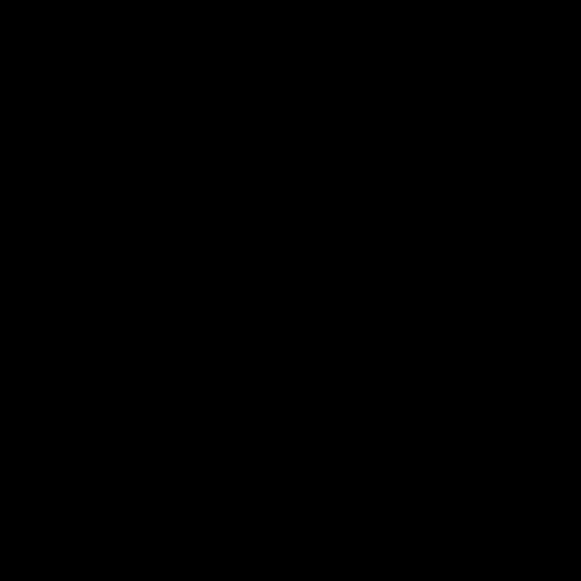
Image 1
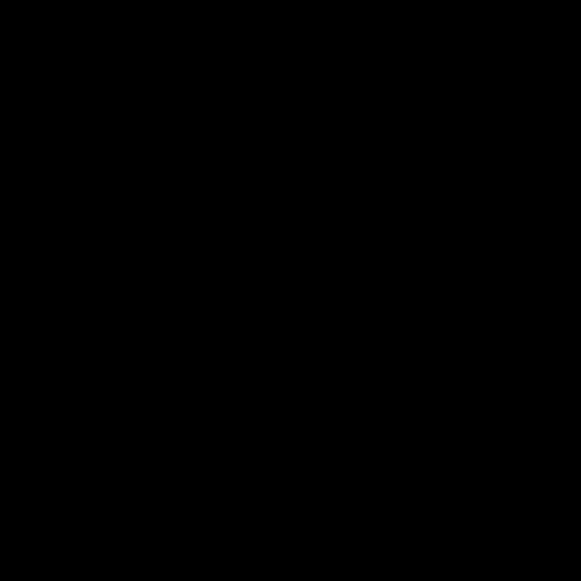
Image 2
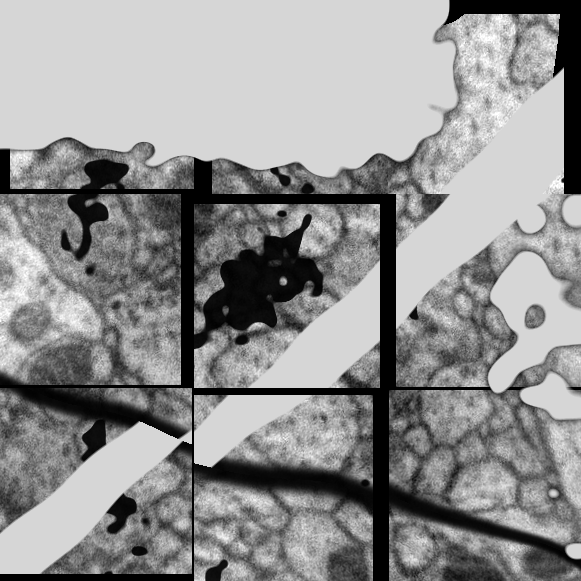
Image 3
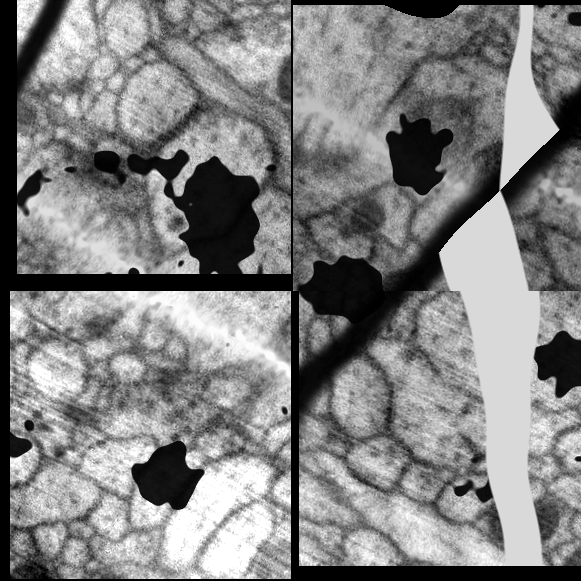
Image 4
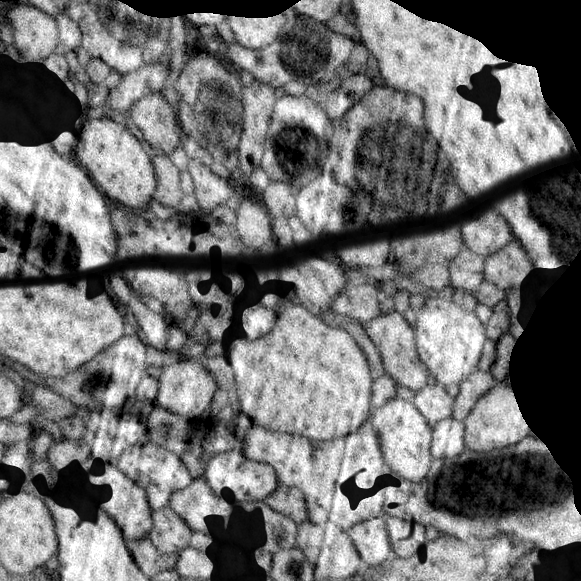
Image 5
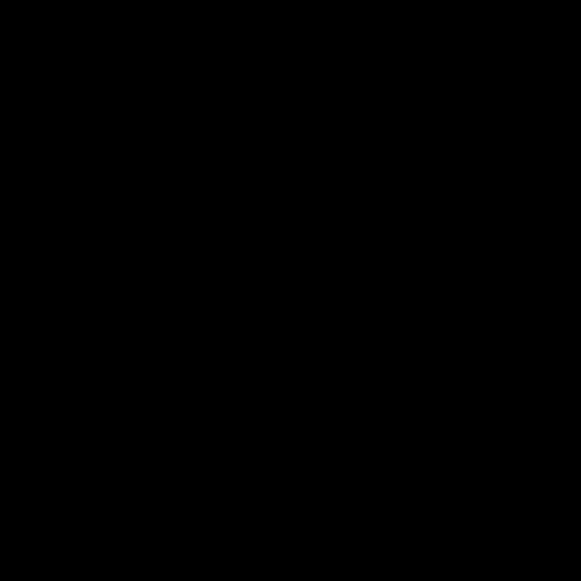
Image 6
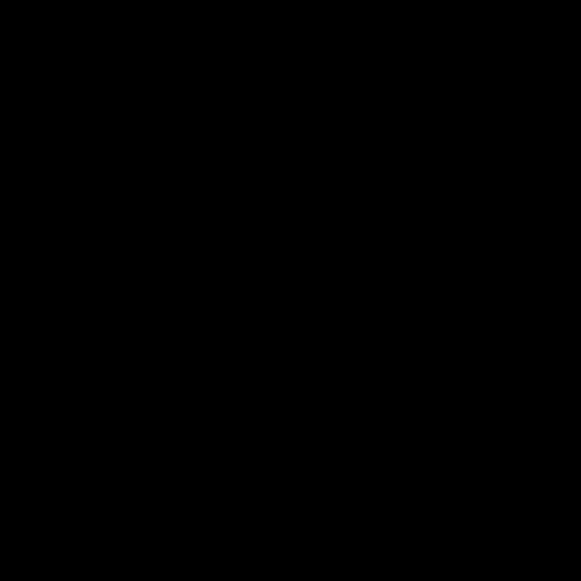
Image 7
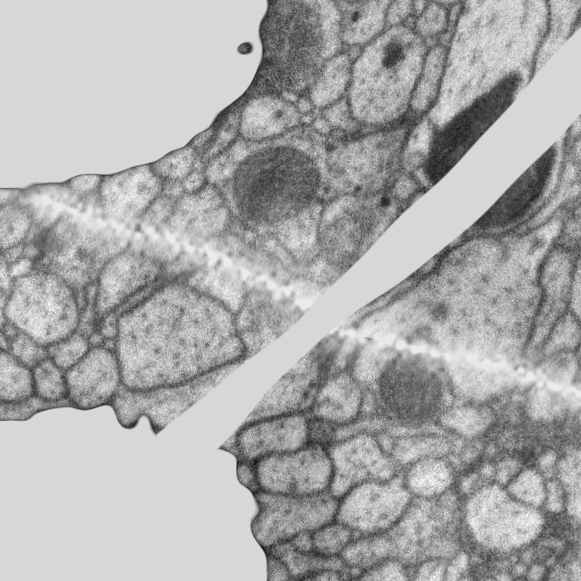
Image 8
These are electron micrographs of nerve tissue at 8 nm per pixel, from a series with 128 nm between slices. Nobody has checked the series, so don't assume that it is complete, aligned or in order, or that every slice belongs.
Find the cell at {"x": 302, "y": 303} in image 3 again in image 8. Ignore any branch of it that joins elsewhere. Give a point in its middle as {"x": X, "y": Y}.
{"x": 120, "y": 277}

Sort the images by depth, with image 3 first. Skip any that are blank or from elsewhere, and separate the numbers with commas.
3, 8, 5, 4

